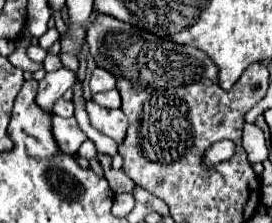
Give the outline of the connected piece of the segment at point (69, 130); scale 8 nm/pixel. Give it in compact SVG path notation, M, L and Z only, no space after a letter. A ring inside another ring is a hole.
M51 115L51 131L55 137L55 143L59 147L61 153L69 153L69 155L77 155L81 143L87 139L85 133L79 129L77 119L65 119L59 115Z

